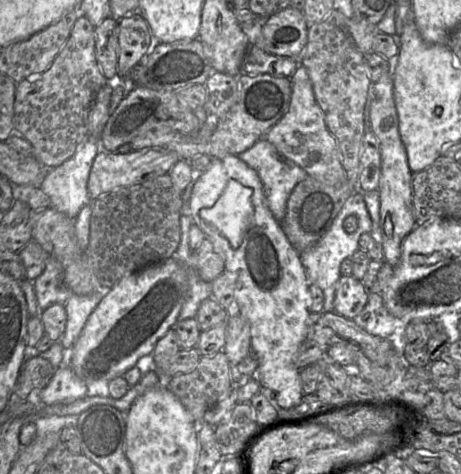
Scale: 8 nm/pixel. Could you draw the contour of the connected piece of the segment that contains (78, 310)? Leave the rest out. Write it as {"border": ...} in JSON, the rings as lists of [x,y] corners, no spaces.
{"border":[[[104,291],[88,295],[73,294],[65,303],[67,314],[66,329],[60,339],[64,349],[71,349],[84,328],[89,316],[104,297]]]}

